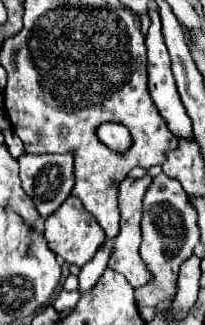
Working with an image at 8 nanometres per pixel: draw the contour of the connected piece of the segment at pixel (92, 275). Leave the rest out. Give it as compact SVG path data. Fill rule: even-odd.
M107 240L99 248L99 254L95 254L95 258L91 262L87 262L87 266L81 268L81 274L79 274L79 292L87 292L87 290L91 290L97 284L97 280L101 278L101 274L107 268L111 252L113 252L113 240Z

